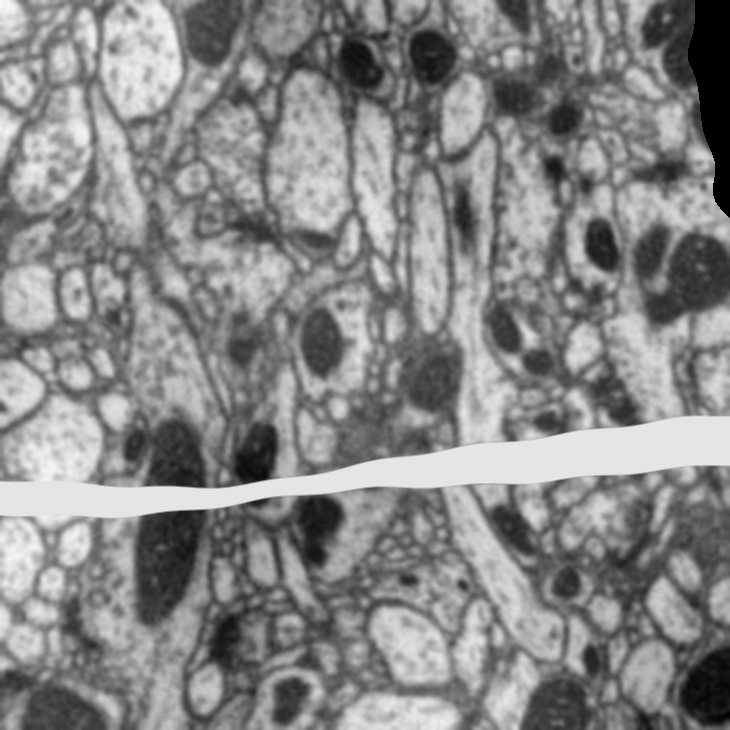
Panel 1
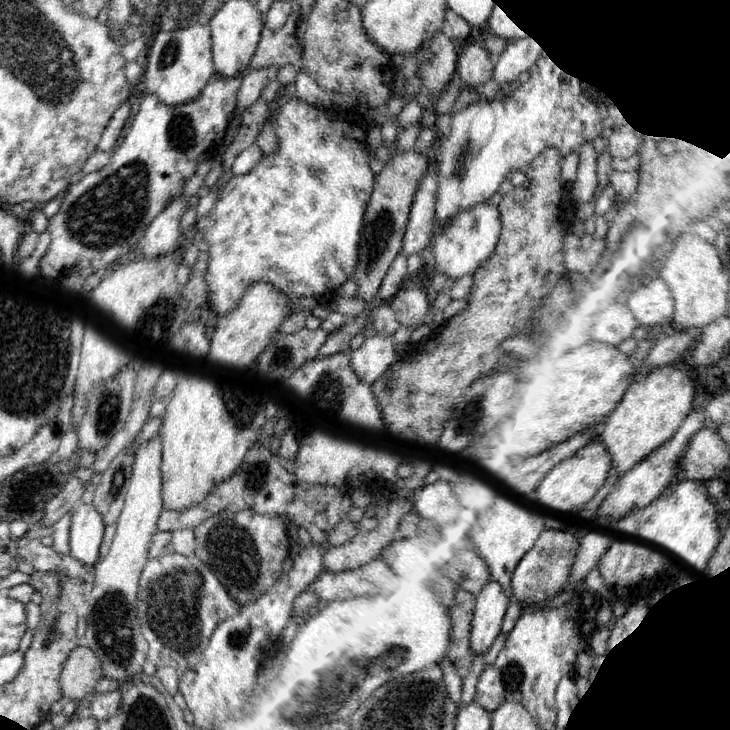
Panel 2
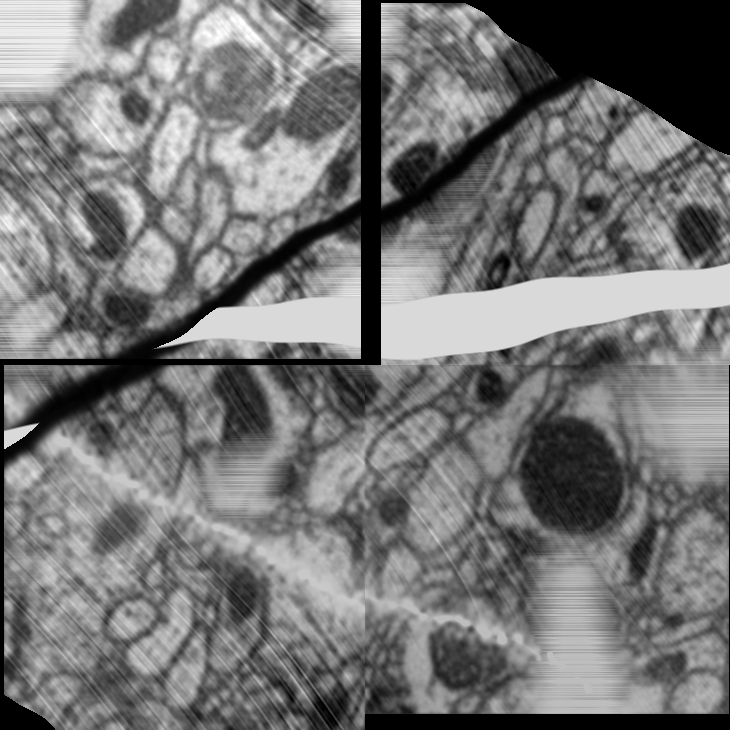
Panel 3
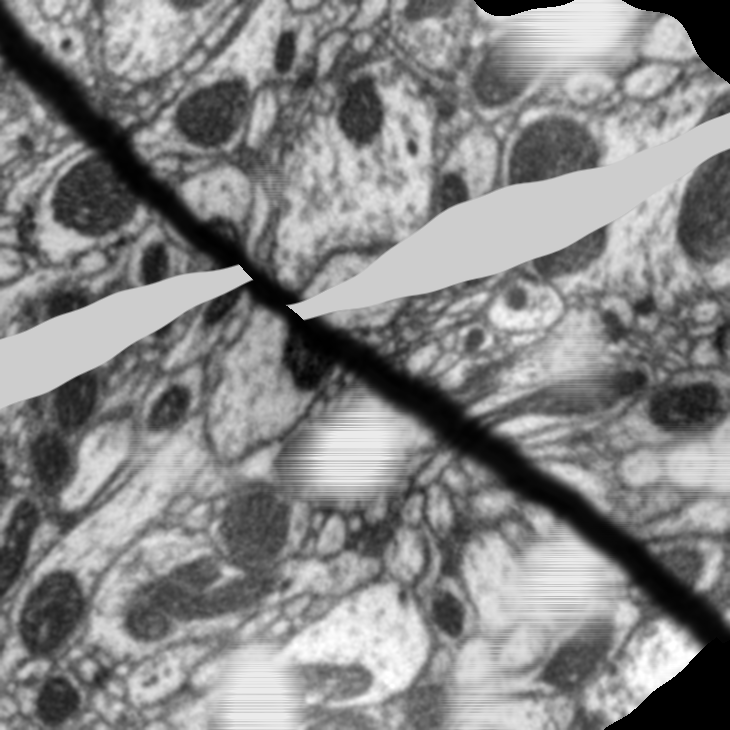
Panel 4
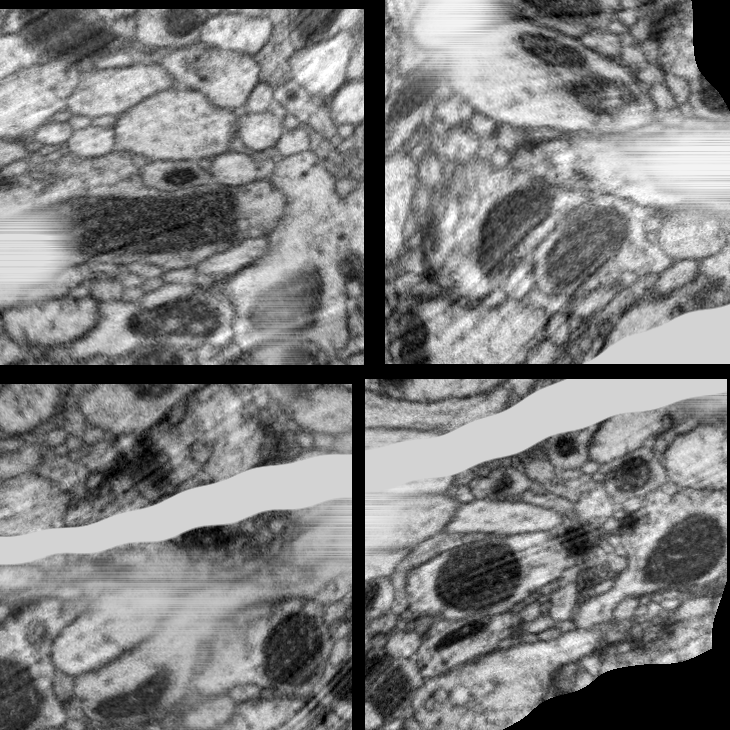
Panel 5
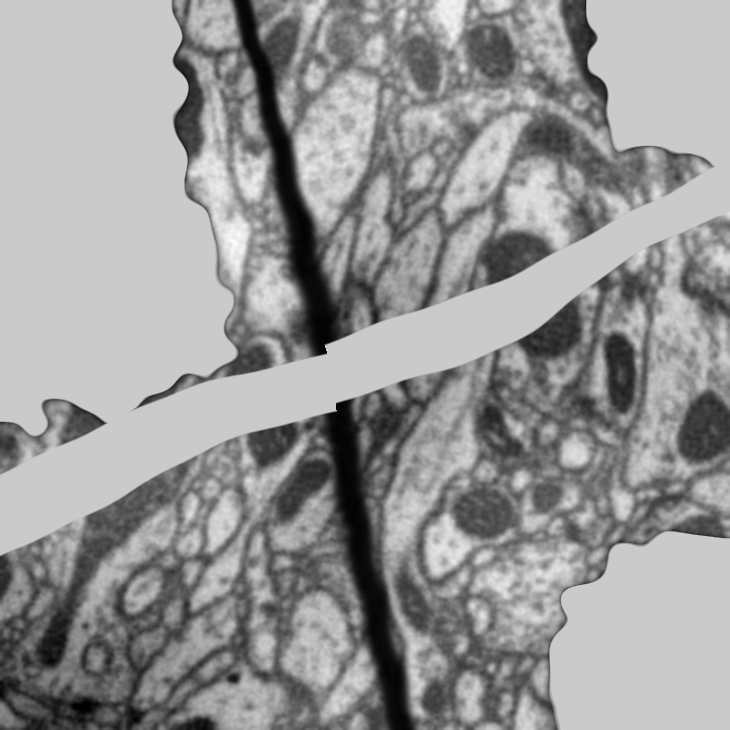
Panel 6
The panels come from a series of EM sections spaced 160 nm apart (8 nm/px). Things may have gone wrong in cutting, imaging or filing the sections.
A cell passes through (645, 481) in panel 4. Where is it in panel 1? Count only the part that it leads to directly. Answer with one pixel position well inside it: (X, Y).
(73, 547)

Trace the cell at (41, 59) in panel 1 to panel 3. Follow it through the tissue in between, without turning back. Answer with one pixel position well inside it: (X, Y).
(176, 140)

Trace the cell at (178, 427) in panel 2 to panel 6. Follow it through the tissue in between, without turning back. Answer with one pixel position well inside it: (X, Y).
(314, 176)

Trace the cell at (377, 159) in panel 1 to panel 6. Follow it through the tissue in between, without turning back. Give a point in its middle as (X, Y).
(374, 241)

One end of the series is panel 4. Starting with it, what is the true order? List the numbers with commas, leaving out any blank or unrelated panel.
4, 2, 3, 5, 6, 1

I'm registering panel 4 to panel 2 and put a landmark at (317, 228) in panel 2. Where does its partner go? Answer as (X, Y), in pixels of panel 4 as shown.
(386, 206)

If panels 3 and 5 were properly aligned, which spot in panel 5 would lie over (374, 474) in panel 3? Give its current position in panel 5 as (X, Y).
(320, 448)

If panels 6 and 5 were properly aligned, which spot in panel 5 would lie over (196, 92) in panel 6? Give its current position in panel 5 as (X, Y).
(434, 92)

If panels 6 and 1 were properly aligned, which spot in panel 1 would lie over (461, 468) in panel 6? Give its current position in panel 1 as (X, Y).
(504, 401)

